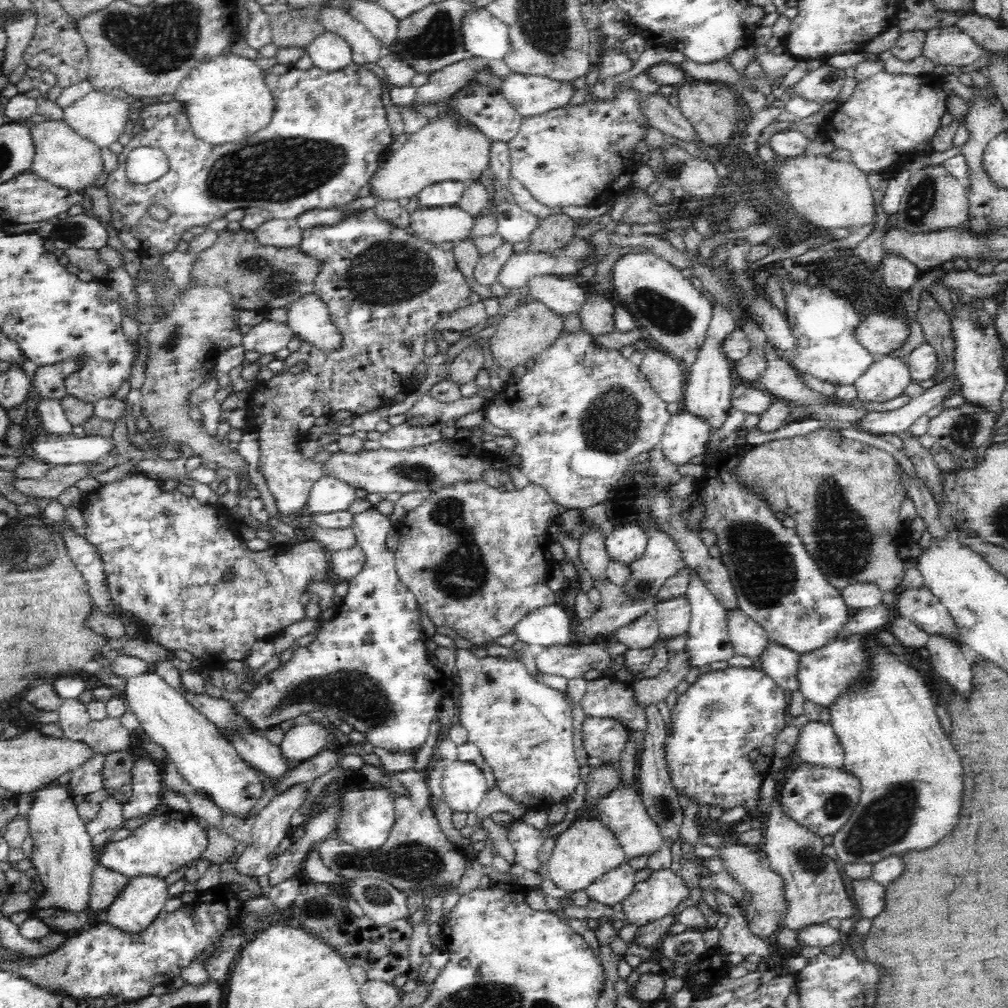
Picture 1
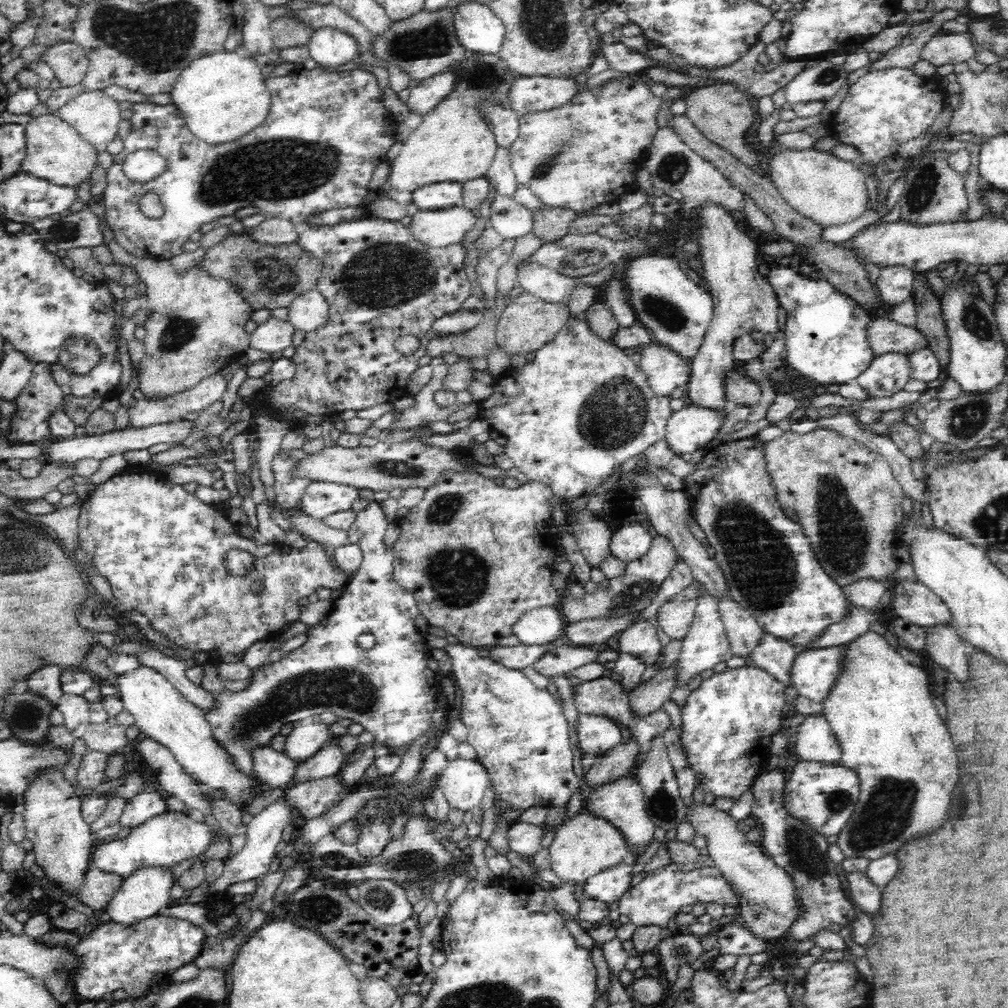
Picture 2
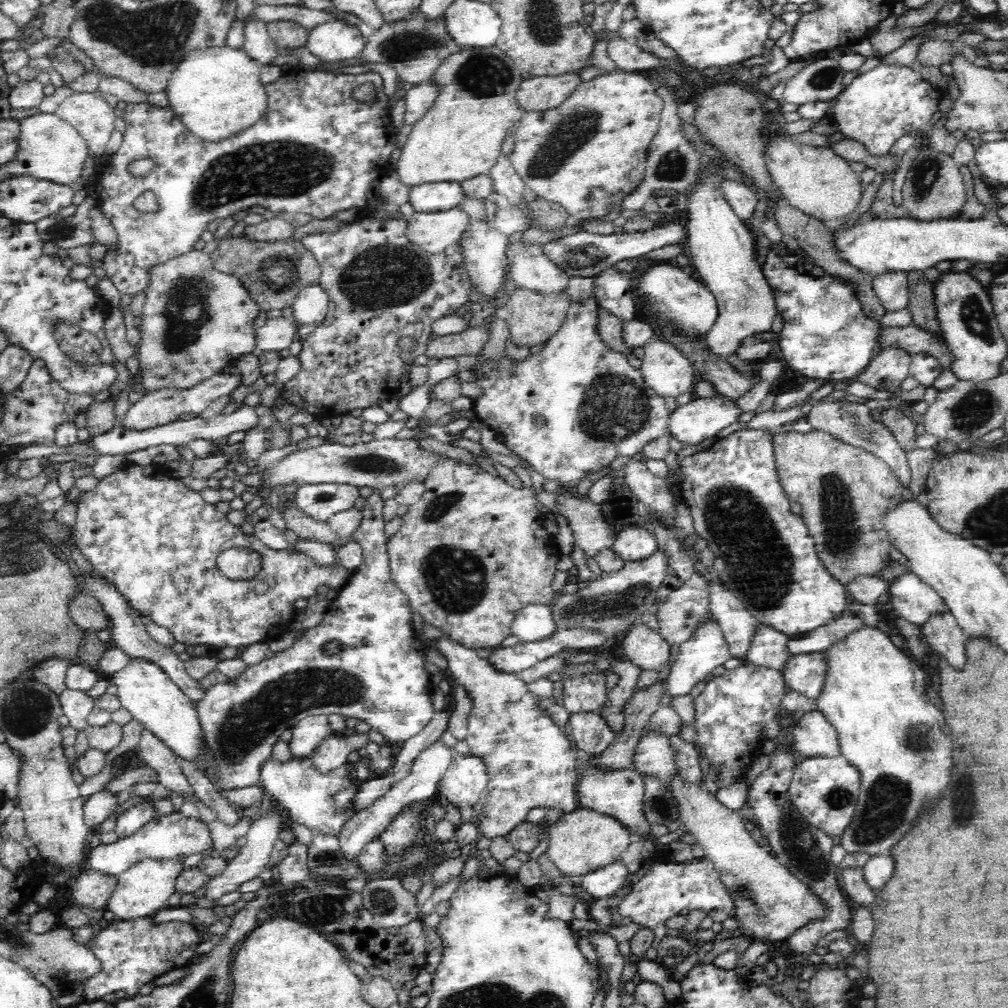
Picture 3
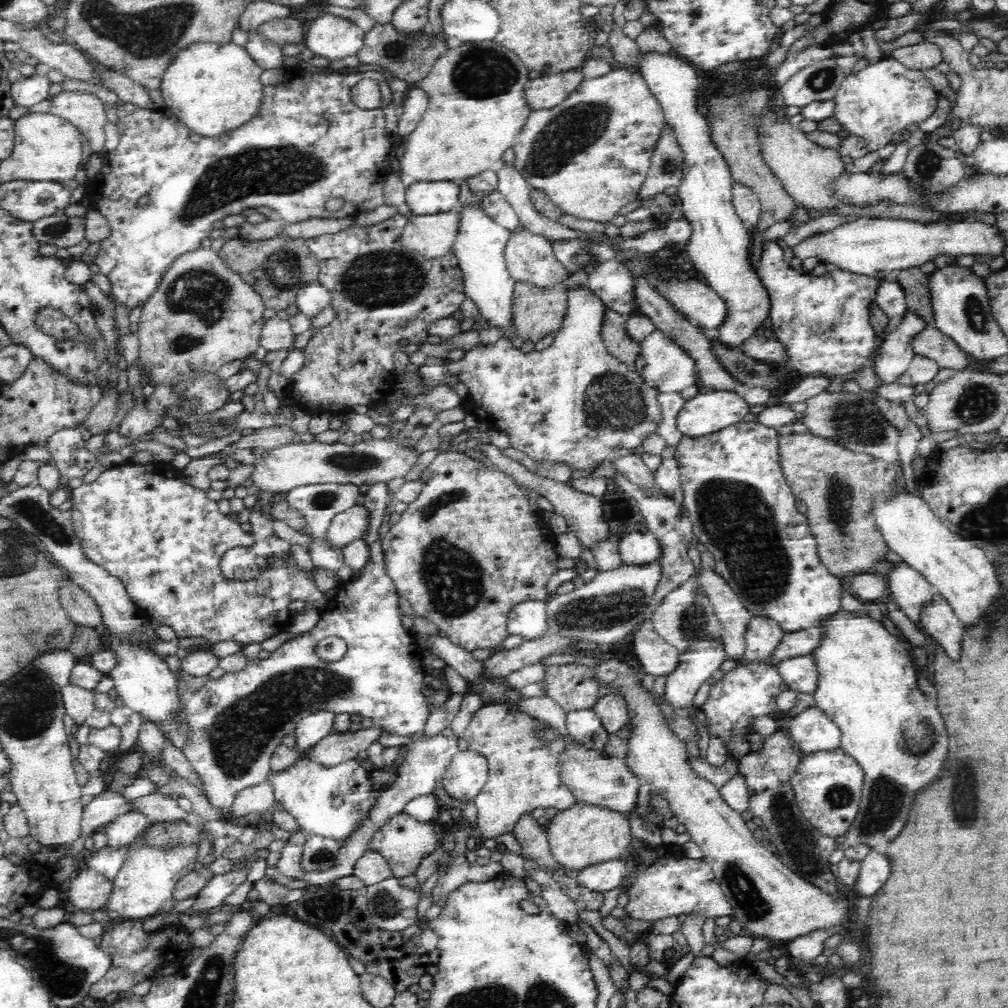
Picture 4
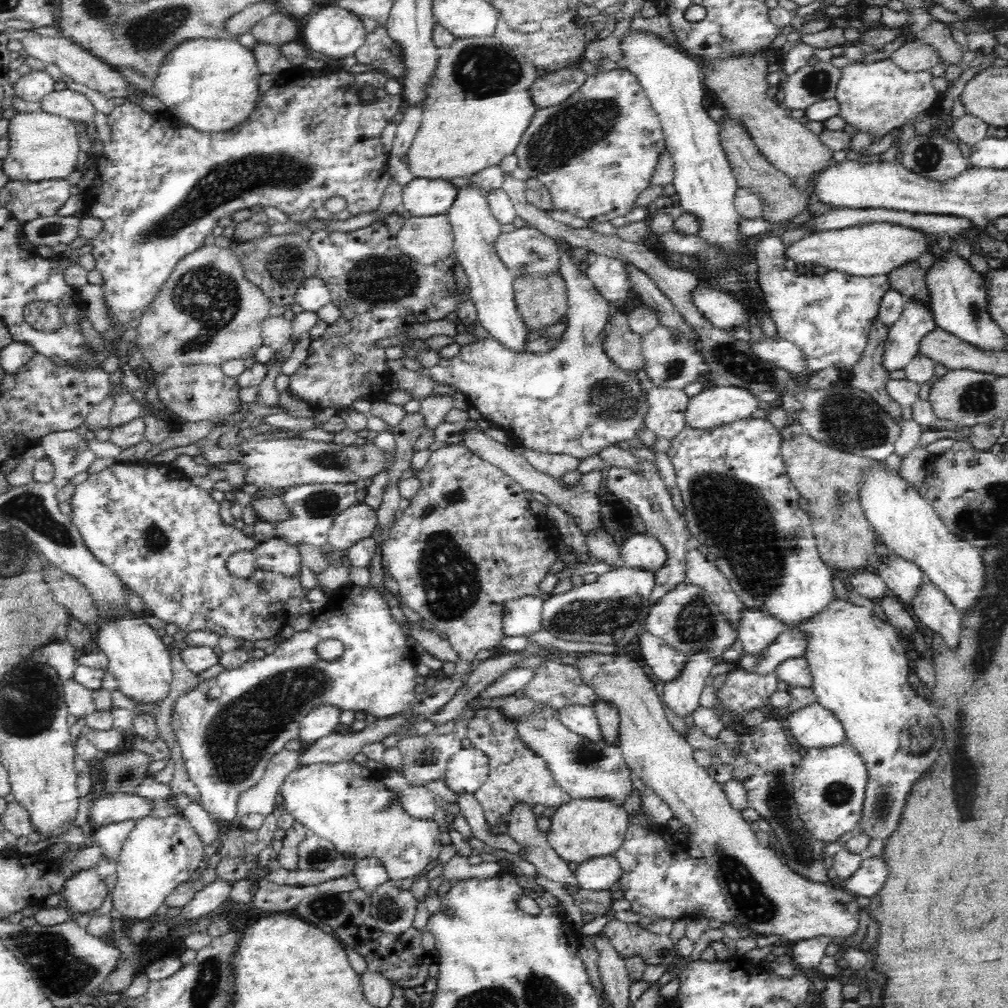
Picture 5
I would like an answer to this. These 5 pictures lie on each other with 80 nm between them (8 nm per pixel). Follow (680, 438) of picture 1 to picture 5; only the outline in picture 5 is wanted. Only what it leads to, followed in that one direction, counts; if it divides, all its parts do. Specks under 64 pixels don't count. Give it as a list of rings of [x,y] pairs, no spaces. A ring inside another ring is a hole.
[[[710,384],[702,393],[690,399],[686,408],[686,425],[705,429],[742,420],[752,416],[758,406],[760,399],[753,390]]]

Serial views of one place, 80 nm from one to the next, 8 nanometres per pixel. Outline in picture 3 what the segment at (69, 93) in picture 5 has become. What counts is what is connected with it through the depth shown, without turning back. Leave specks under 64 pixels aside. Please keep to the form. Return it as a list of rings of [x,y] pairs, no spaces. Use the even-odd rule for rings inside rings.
[[[70,93],[60,101],[55,114],[80,134],[95,157],[105,154],[116,115],[101,93]]]

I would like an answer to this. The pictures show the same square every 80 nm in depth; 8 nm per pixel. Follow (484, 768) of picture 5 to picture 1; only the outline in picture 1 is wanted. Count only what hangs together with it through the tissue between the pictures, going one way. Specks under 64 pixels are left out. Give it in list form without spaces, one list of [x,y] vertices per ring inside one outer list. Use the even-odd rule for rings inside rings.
[[[469,761],[446,762],[441,787],[442,798],[453,812],[476,812],[488,787],[484,771]]]

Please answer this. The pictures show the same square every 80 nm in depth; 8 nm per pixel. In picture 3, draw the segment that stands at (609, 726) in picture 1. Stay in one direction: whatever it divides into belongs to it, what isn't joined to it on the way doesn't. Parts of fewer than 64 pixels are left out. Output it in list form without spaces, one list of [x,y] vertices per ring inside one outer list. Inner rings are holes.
[[[579,712],[569,715],[574,740],[584,752],[597,756],[616,738],[616,734],[610,731],[604,718],[598,713]]]

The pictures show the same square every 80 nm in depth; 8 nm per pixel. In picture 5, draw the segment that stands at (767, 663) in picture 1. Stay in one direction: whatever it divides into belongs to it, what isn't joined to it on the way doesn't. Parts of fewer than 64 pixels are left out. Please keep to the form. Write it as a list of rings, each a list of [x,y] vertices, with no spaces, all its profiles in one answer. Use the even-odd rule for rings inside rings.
[[[744,606],[738,618],[739,641],[744,653],[760,654],[776,637],[790,629],[770,612]]]

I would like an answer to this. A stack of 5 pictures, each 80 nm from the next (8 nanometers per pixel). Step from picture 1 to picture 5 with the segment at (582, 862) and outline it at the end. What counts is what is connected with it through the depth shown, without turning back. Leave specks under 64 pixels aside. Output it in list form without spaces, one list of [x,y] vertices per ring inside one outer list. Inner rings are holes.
[[[571,797],[559,804],[551,817],[552,826],[548,832],[548,844],[567,863],[582,864],[595,856],[614,855],[622,844],[628,824],[628,812],[616,799],[606,797]]]

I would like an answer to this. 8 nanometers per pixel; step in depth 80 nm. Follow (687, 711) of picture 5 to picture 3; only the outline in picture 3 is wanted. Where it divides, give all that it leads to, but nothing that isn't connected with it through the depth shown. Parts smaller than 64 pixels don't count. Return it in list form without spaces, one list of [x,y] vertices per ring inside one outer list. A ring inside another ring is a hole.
[[[714,616],[706,621],[701,621],[701,628],[688,642],[682,644],[680,654],[676,656],[676,662],[672,664],[669,675],[665,681],[665,692],[670,698],[684,698],[688,696],[694,686],[704,680],[716,667],[724,665],[731,658],[727,642],[723,637],[722,630],[714,621]]]

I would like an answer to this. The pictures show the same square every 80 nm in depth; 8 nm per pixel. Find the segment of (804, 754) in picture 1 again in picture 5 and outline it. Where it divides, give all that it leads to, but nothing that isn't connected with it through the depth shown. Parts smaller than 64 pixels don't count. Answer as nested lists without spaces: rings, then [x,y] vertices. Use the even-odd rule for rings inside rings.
[[[816,701],[794,709],[788,716],[790,730],[801,750],[835,745],[846,740],[845,725],[828,708]]]

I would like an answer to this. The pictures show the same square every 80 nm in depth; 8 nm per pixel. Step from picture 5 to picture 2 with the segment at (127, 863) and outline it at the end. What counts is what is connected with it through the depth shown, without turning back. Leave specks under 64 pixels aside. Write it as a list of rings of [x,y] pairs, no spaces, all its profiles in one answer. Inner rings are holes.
[[[145,866],[135,872],[123,875],[121,885],[111,896],[110,902],[104,911],[107,911],[110,920],[123,925],[136,926],[137,920],[159,914],[161,908],[171,904],[170,890],[174,886],[174,874],[168,866]]]

